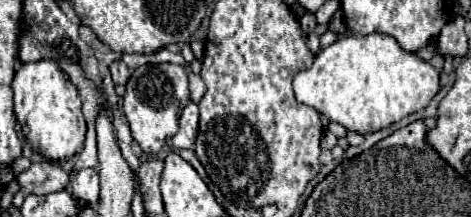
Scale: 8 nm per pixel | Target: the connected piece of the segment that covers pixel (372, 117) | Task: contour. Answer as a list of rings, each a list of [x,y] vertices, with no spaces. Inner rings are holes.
[[[380,31],[362,37],[348,35],[344,39],[334,41],[330,47],[322,49],[316,55],[314,65],[308,71],[300,71],[294,77],[294,93],[298,103],[314,107],[330,121],[336,121],[348,131],[356,131],[362,135],[380,131],[410,113],[422,111],[438,91],[440,91],[440,73],[428,61],[420,59],[416,53],[404,51],[392,35],[384,35]]]

